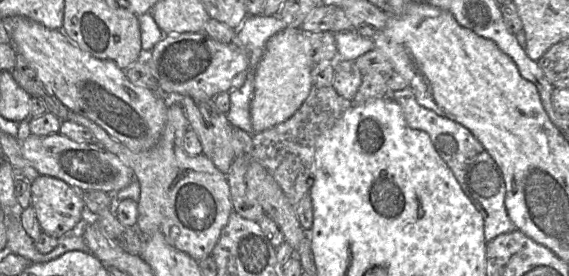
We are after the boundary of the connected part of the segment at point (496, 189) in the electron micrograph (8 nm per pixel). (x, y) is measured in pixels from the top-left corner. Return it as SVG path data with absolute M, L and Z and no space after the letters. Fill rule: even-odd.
M410 87L390 92L388 96L400 105L409 127L423 131L429 136L438 155L451 169L462 190L481 212L484 218L485 241L490 242L498 235L516 230L517 227L509 219L505 207L506 184L503 173L478 139L461 124L420 105Z

